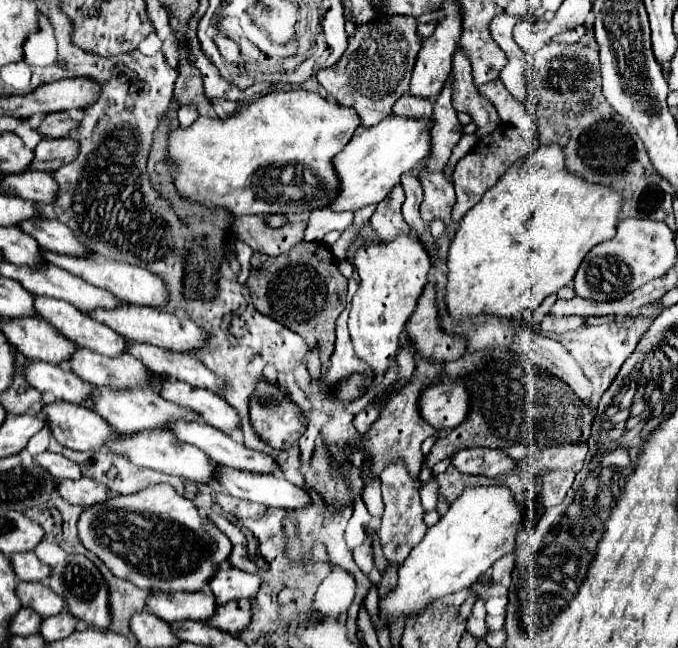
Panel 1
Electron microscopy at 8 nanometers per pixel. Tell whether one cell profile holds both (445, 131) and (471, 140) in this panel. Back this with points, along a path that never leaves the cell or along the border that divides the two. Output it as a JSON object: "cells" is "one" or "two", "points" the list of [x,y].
{"cells":"two","points":[[442,170],[444,170],[444,168],[446,167],[446,164],[448,163],[452,155],[453,148],[460,141],[463,134]]}

